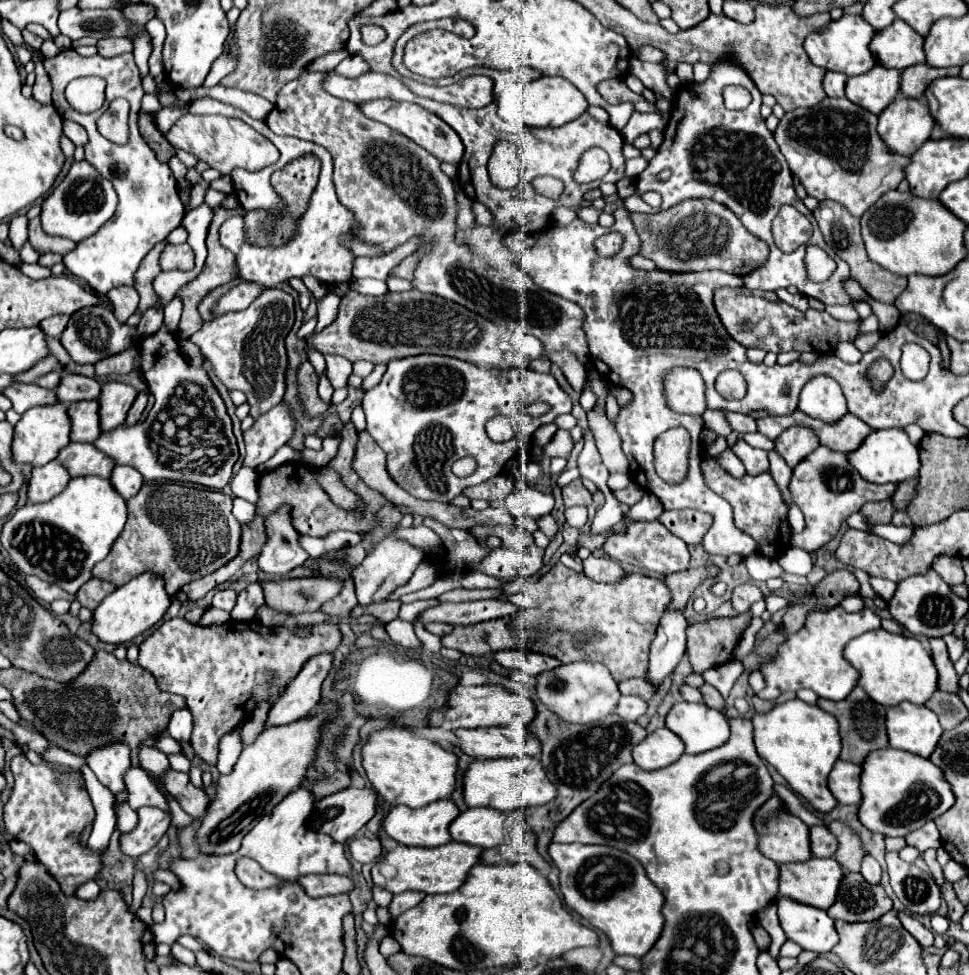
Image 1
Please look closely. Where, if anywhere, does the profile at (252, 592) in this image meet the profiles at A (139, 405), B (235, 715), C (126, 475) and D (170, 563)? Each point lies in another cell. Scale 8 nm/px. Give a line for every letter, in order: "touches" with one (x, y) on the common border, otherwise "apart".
A: apart
B: touches (243, 621)
C: apart
D: apart

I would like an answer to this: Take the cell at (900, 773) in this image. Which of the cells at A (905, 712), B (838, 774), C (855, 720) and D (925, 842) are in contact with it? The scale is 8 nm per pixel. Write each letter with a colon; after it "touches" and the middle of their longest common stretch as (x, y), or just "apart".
A: touches (909, 751)
B: touches (859, 784)
C: touches (871, 751)
D: touches (919, 827)

